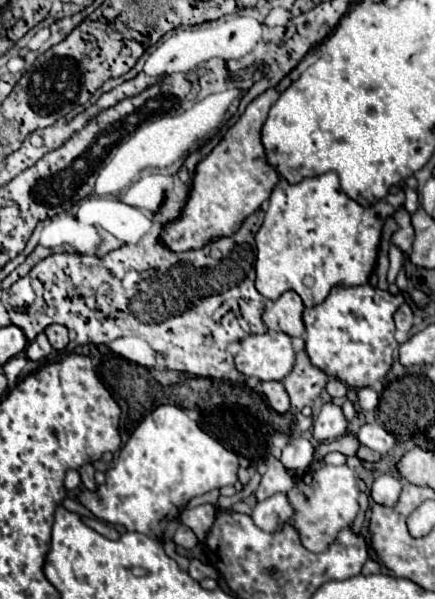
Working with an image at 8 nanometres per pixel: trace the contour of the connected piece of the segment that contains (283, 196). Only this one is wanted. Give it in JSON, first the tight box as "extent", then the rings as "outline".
{"extent":[256,171,404,307],"outline":[[[334,171],[306,177],[300,183],[288,183],[280,179],[270,195],[270,205],[266,209],[266,217],[262,227],[256,233],[256,289],[268,299],[278,299],[284,291],[296,291],[306,307],[320,305],[336,285],[354,287],[366,285],[374,267],[376,253],[380,243],[380,231],[386,221],[398,207],[404,205],[404,189],[388,193],[384,199],[372,203],[370,207],[362,207],[354,199],[350,199],[338,183],[338,175]]]}

